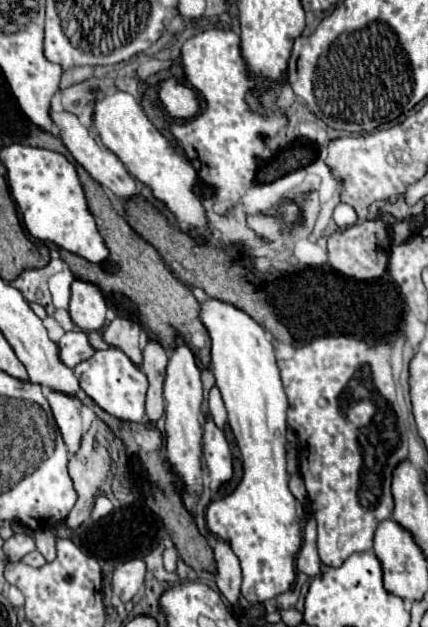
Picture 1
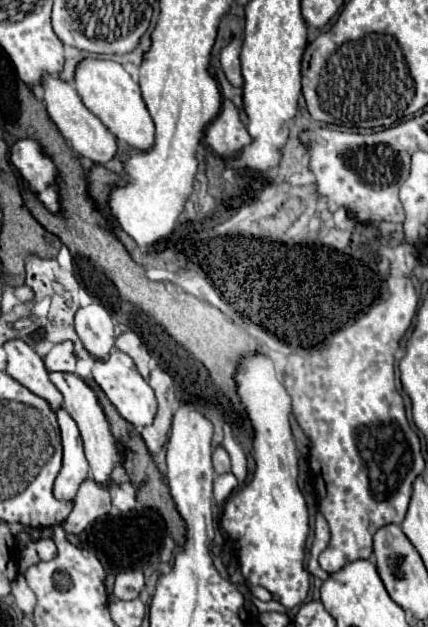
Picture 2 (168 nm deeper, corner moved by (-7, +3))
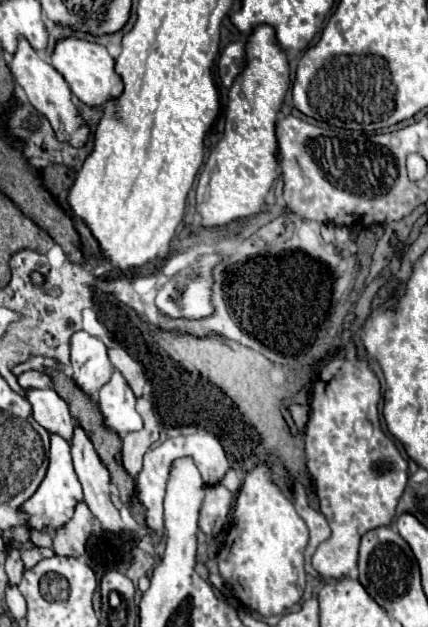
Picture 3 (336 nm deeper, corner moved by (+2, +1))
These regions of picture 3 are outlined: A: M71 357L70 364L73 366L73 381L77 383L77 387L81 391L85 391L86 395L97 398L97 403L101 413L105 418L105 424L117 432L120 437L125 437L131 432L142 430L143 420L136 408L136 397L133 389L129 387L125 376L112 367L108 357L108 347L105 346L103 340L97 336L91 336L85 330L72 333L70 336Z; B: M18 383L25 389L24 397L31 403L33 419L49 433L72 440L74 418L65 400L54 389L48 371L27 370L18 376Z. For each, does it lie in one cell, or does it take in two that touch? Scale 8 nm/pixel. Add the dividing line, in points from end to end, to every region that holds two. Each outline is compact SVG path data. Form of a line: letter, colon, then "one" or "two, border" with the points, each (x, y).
A: two, border (113, 368), (108, 381), (97, 393), (97, 397)
B: two, border (52, 387), (28, 387), (25, 389)

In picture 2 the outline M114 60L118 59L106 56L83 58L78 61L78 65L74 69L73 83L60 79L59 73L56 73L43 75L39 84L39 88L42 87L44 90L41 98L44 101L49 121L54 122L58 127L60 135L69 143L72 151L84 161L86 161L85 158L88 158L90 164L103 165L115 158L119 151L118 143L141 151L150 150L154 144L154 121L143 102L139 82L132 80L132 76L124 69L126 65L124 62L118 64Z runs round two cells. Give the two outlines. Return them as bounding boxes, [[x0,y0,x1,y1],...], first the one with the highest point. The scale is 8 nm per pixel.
[[73,56,155,150],[40,73,119,165]]

